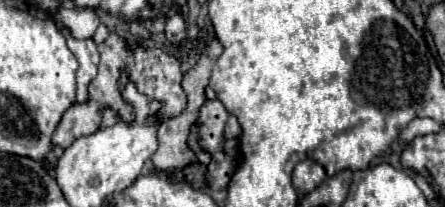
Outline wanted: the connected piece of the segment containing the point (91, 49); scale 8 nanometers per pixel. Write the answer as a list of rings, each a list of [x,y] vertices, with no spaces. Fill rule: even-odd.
[[[60,28],[60,32],[66,38],[68,48],[72,50],[72,54],[80,62],[80,68],[76,72],[76,82],[78,82],[78,98],[76,100],[84,102],[88,98],[88,84],[96,76],[96,68],[98,68],[96,42],[92,38],[88,38],[88,40],[76,40],[66,28]]]

